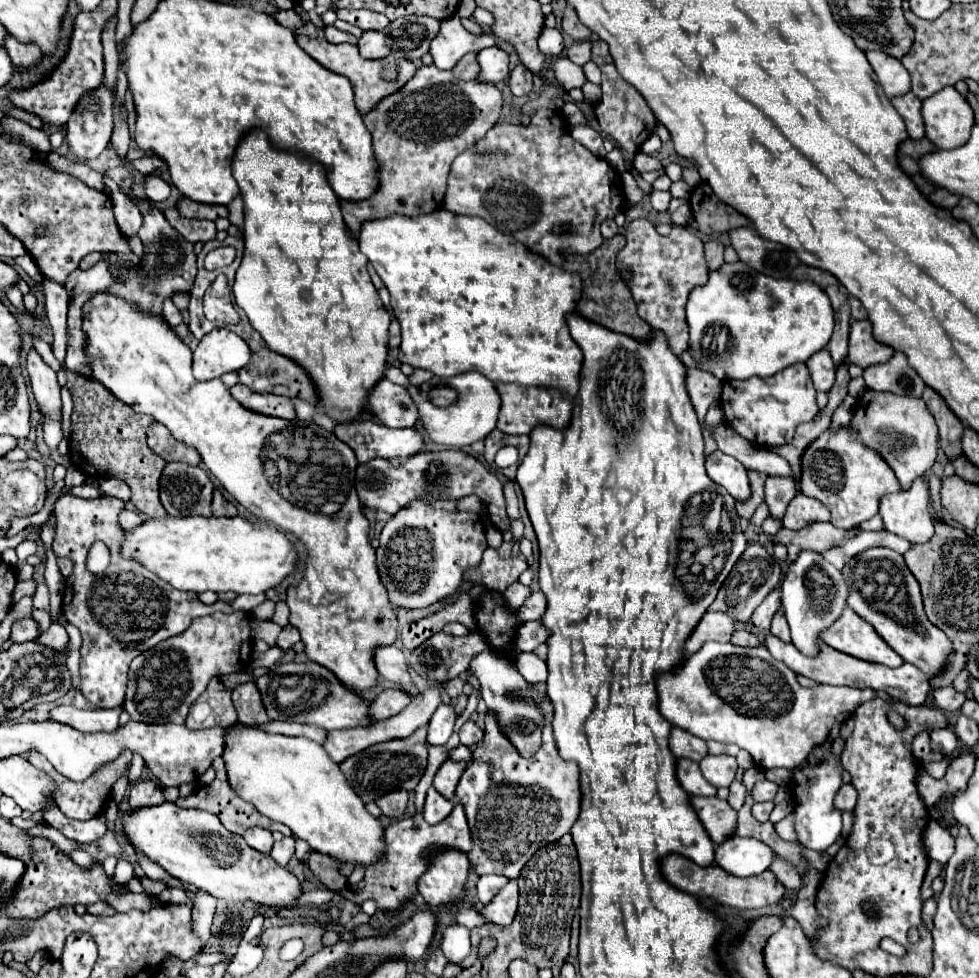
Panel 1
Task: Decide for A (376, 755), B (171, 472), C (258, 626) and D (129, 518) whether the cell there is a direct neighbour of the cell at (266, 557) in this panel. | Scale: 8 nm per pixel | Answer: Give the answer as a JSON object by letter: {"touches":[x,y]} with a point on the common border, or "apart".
{"A":"apart","B":{"touches":[189,515]},"C":"apart","D":{"touches":[136,527]}}

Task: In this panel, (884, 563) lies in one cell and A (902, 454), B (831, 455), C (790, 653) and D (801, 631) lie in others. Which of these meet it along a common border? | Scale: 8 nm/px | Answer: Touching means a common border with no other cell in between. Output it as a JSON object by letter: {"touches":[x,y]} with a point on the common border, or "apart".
{"A":"apart","B":"apart","C":{"touches":[918,668]},"D":{"touches":[848,585]}}

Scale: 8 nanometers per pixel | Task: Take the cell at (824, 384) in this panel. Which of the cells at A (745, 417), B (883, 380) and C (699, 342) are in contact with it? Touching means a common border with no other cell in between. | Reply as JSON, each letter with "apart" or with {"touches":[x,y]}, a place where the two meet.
{"A":{"touches":[810,376]},"B":"apart","C":{"touches":[814,354]}}

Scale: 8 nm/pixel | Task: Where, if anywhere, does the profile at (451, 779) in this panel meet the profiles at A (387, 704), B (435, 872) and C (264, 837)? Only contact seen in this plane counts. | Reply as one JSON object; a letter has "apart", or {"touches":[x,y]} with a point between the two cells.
{"A":"apart","B":"apart","C":"apart"}

